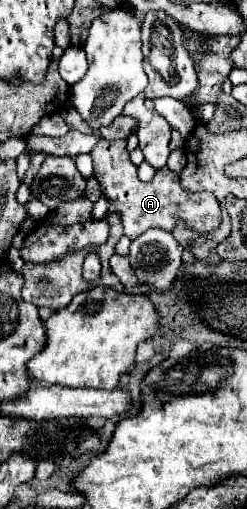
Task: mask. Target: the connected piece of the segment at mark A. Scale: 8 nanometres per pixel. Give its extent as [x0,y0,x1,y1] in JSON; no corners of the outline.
[90,139,222,241]

